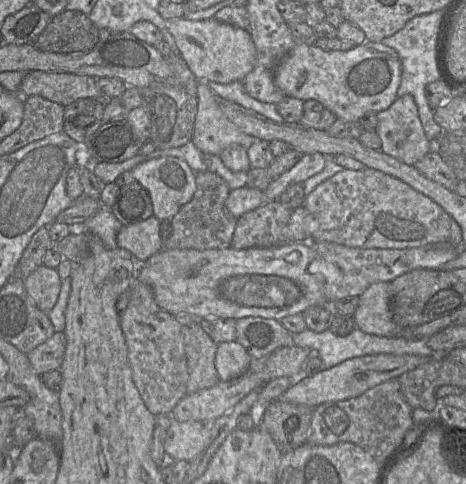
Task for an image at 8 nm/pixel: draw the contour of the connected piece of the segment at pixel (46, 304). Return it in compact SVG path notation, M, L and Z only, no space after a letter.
M42 264L24 279L24 286L36 306L48 313L58 300L62 279L55 268Z

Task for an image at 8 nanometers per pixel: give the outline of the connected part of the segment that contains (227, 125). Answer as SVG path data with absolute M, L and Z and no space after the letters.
M198 80L197 99L198 110L191 141L201 151L219 156L219 154L228 146L238 144L248 148L255 140L259 140L242 132L227 118L219 105L219 96L212 91L205 81Z

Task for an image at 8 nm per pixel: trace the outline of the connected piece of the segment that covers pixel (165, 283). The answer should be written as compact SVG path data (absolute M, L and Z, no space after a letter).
M310 241L307 242L288 242L283 245L271 248L246 248L246 249L234 249L232 247L223 249L207 249L207 250L195 250L195 249L166 249L159 251L155 255L151 256L148 260L140 263L136 272L136 278L141 282L149 285L152 288L155 302L163 310L173 314L191 314L200 319L205 318L233 318L239 319L243 317L262 317L269 319L281 320L282 318L302 314L306 309L325 304L324 293L321 283L311 275L307 268L309 263L316 257L315 249Z

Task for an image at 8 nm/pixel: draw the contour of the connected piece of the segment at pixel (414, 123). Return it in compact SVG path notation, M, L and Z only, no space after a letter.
M411 95L397 97L389 108L378 112L376 115L378 124L375 131L381 139L382 152L409 165L414 165L430 152L429 140L425 135L417 105Z

